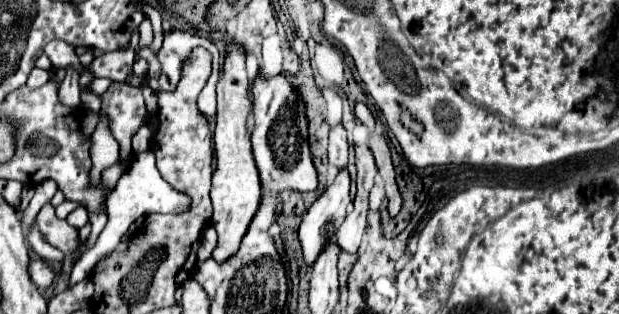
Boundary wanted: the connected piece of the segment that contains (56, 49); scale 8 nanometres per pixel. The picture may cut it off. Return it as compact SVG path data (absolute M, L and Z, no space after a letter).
M53 40L45 46L45 54L49 56L49 60L53 62L55 68L67 68L71 66L75 72L83 72L83 66L77 58L77 54L73 52L71 45L61 42L61 40Z

